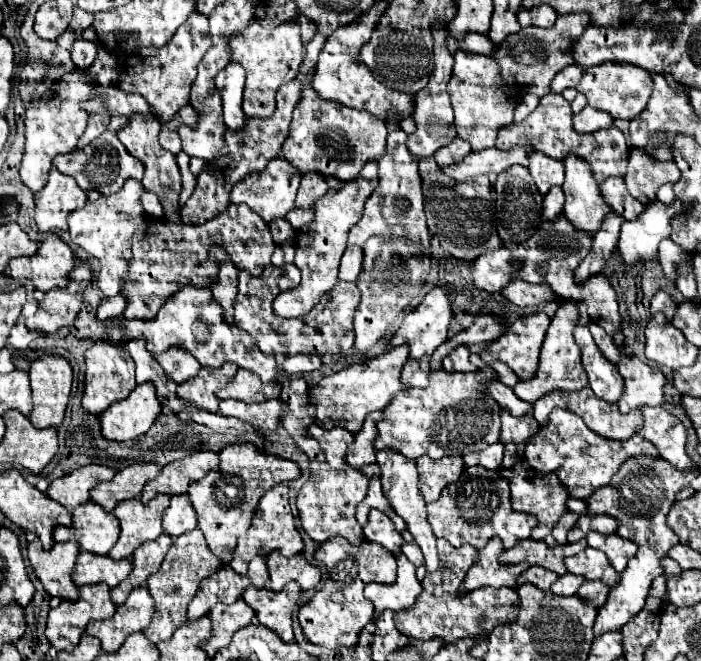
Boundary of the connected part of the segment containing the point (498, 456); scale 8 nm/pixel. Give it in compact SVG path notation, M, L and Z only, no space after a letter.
M493 443L479 453L469 453L469 455L463 457L465 467L481 465L481 467L487 467L487 469L499 469L501 459L503 459L503 443Z

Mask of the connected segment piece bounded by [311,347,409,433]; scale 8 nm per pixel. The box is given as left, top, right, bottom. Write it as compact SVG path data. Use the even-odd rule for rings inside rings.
M393 347L383 355L371 357L359 365L347 367L321 379L311 387L311 403L317 407L317 425L325 429L341 425L353 433L359 433L369 413L387 407L387 403L391 403L391 399L395 399L399 391L409 391L409 387L401 383L403 363L407 363L407 347Z

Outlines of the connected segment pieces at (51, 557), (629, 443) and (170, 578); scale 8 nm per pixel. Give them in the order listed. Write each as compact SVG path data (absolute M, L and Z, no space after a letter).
M35 539L29 543L27 557L41 579L45 591L51 597L61 597L75 601L79 597L79 589L71 583L71 571L75 567L75 559L79 555L79 543L55 543L49 551L41 547L41 541Z
M553 409L549 423L541 427L541 431L533 435L525 447L527 465L539 473L555 473L575 499L587 499L587 495L593 495L599 487L607 485L611 475L615 475L615 471L619 471L619 467L625 463L625 459L631 459L631 455L659 457L659 451L655 451L655 447L651 447L651 443L639 435L633 435L627 441L601 437L591 431L579 415L567 409Z
M197 529L187 531L187 533L179 535L179 539L173 541L171 549L165 555L161 569L155 575L151 575L147 581L149 593L153 595L155 609L157 609L149 627L143 631L151 643L159 643L163 639L169 639L175 633L175 629L185 623L187 605L191 603L191 599L199 587L199 581L203 577L213 575L221 565L223 563L207 549L207 543L205 543L205 537L201 531L197 531Z

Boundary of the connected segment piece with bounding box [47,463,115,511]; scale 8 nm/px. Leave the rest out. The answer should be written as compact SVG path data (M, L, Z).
M91 463L91 465L85 465L85 467L79 467L75 471L71 471L69 475L63 475L61 479L55 479L49 485L47 495L51 499L59 501L69 511L73 511L81 503L89 501L91 489L99 481L109 481L109 479L113 479L113 475L115 475L113 467Z

